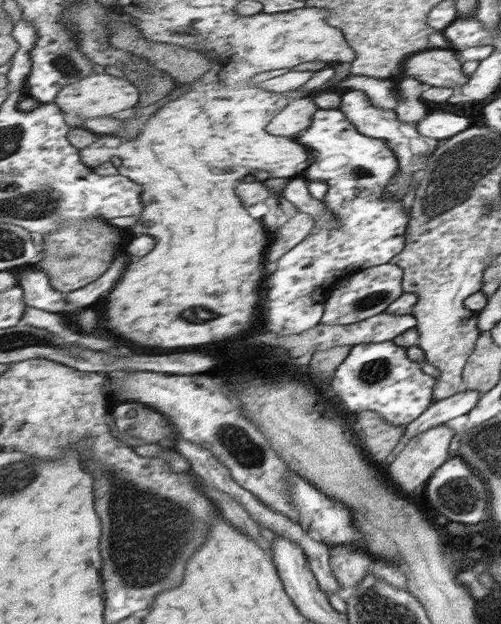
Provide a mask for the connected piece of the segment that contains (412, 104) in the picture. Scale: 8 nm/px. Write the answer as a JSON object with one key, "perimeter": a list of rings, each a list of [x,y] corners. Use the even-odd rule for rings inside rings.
{"perimeter":[[[414,77],[402,78],[397,85],[398,105],[396,105],[396,113],[402,123],[412,123],[416,126],[426,117],[430,106],[423,100],[422,92],[430,86]]]}

